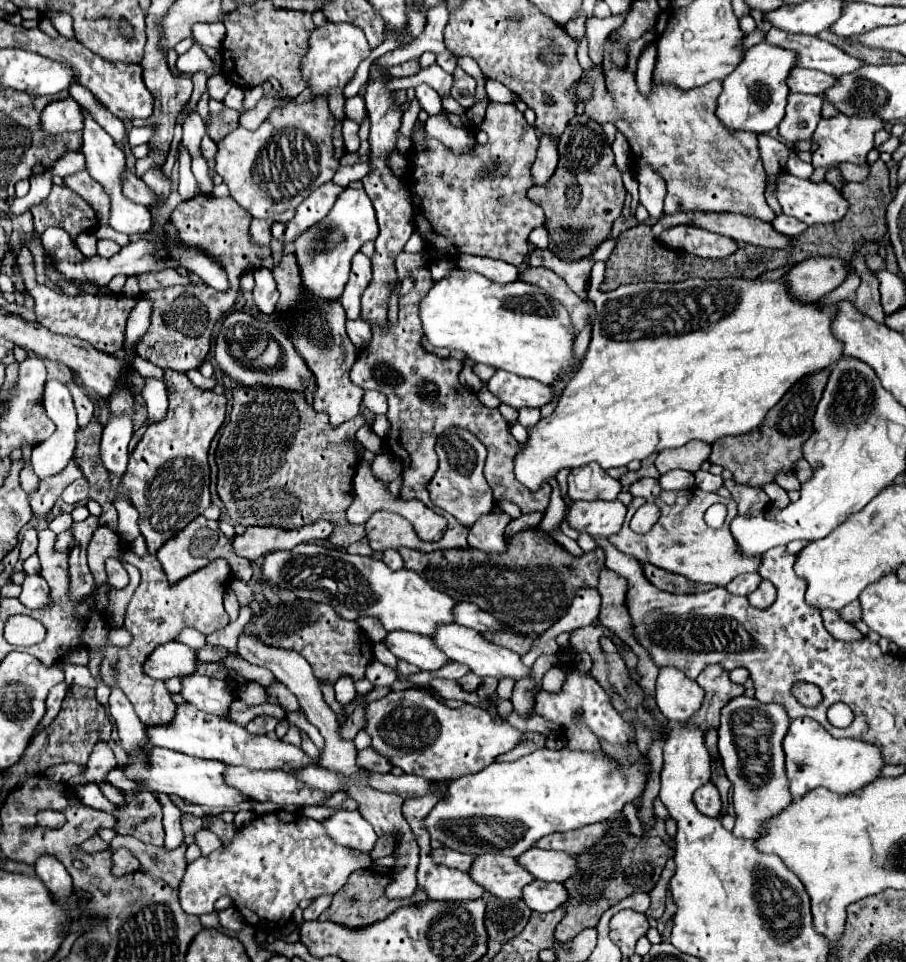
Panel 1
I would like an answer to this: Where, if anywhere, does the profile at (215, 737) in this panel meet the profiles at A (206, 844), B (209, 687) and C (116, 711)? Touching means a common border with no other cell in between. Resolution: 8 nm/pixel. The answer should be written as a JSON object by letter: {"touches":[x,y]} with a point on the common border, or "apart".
{"A":"apart","B":{"touches":[204,711]},"C":{"touches":[145,735]}}

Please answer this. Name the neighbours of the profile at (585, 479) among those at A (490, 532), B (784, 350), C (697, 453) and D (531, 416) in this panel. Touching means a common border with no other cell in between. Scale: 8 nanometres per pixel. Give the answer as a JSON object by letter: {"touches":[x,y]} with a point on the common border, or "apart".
{"A":"apart","B":{"touches":[589,463]},"C":"apart","D":"apart"}

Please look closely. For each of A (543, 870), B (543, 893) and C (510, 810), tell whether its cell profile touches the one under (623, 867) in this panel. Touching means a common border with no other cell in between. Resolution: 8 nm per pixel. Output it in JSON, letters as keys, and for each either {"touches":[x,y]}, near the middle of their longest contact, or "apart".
{"A":{"touches":[575,869]},"B":{"touches":[567,893]},"C":{"touches":[613,815]}}

